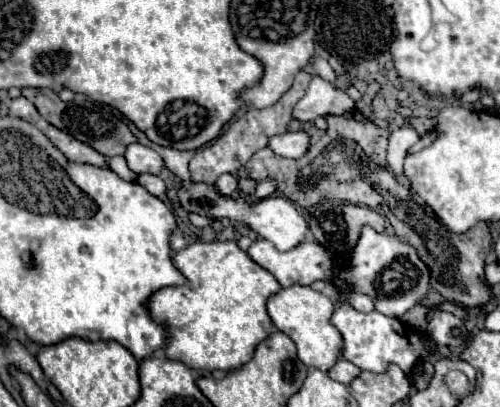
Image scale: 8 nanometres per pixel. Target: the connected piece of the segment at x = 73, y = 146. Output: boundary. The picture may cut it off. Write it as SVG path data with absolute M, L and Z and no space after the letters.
M47 124L43 130L41 130L53 146L57 146L71 162L77 162L77 164L93 164L93 166L107 166L107 160L105 156L99 156L99 152L95 152L91 146L75 140L73 136L61 132L59 128Z

